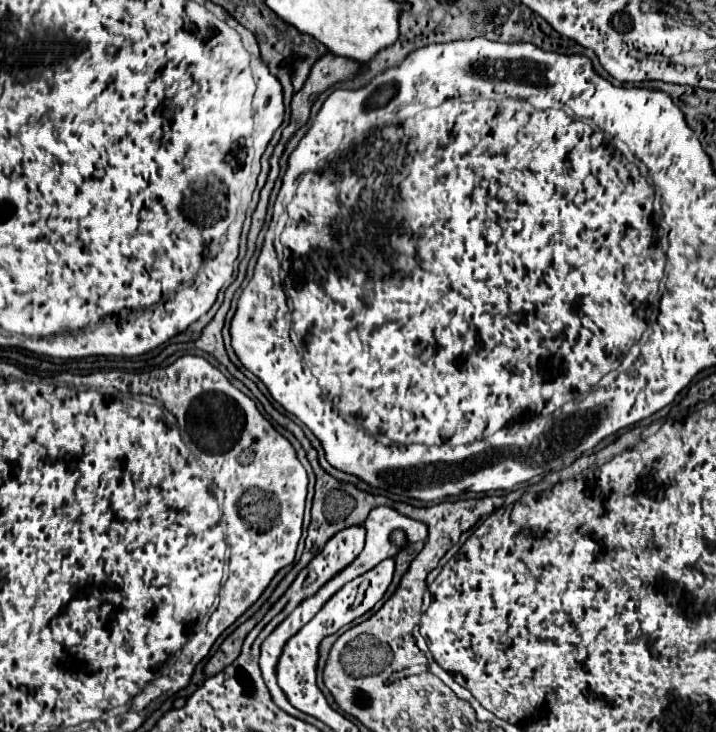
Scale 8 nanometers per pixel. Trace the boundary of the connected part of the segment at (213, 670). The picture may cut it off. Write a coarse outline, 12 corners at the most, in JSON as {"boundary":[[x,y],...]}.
{"boundary":[[275,600],[263,604],[221,642],[203,674],[215,676],[239,656],[243,638]]}

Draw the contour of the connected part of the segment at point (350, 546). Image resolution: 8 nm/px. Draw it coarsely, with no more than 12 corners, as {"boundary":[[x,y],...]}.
{"boundary":[[361,524],[339,530],[299,574],[317,586],[353,562],[365,542]]}

